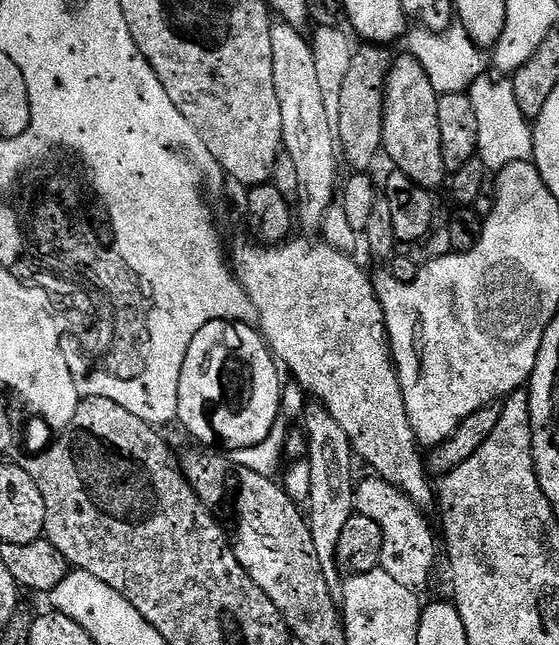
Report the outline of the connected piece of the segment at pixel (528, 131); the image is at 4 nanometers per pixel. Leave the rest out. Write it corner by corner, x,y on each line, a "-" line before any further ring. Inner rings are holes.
485,74
478,77
466,95
474,102
474,115
478,118
478,146
476,156
489,173
499,174
514,162
531,161
534,150
533,125
518,107
511,79
504,74

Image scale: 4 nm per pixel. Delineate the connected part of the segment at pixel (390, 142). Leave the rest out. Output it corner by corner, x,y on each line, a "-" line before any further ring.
411,54
397,55
392,61
392,69
386,82
384,91
384,121
382,122
382,142
384,143
382,152
386,157
392,159
391,167
397,172
406,174
418,186
429,190
436,190
440,183
445,183
449,175
446,162
442,158
442,130
438,122
438,102
440,96
430,86
430,78
422,70
422,66
416,61

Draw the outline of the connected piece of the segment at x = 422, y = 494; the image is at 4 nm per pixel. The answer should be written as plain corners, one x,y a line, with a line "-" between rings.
288,238
283,242
271,246
265,246
259,242
253,244
244,244
236,253
231,253
230,267
236,277
236,281
246,290
246,294
250,298
250,302
254,302
256,307
256,318
262,335
272,350
273,357
286,369
293,381
304,389
305,393
315,403
321,404
328,413
334,418
334,422
338,422
338,426
342,426
342,430
346,430
346,438
350,438
353,453
357,457
360,456
373,468
371,470
377,477
384,479
388,483
392,483
398,490
404,492
410,499
415,502
417,507
428,510
434,504
434,484
430,479
430,473
426,467
426,460
423,455
419,456
418,445
416,443
416,435
410,426
410,422
406,418
406,402
402,398
402,386
400,379
396,373
396,363
392,361
392,348
388,343
388,327
384,321
384,311
376,297
376,285
373,277
367,276
358,265
352,261
353,257
346,252
334,250
334,246
330,246
325,242
316,240
296,240
297,238

